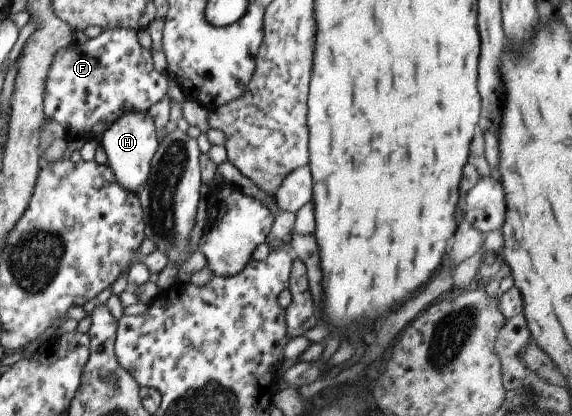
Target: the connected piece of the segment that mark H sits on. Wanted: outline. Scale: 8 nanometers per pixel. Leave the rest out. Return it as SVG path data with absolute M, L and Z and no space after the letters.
M125 112L105 130L100 140L101 148L105 150L107 164L113 170L117 184L123 186L127 192L137 195L147 184L152 158L158 150L158 142L153 118L143 112Z

